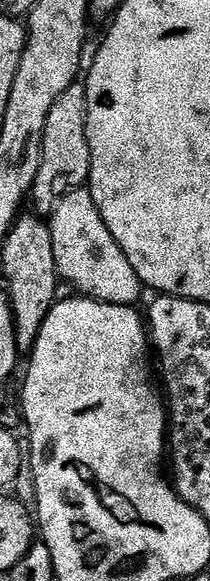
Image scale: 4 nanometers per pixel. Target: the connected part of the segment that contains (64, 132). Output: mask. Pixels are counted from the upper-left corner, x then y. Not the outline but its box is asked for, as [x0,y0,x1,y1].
[30,81,92,216]

